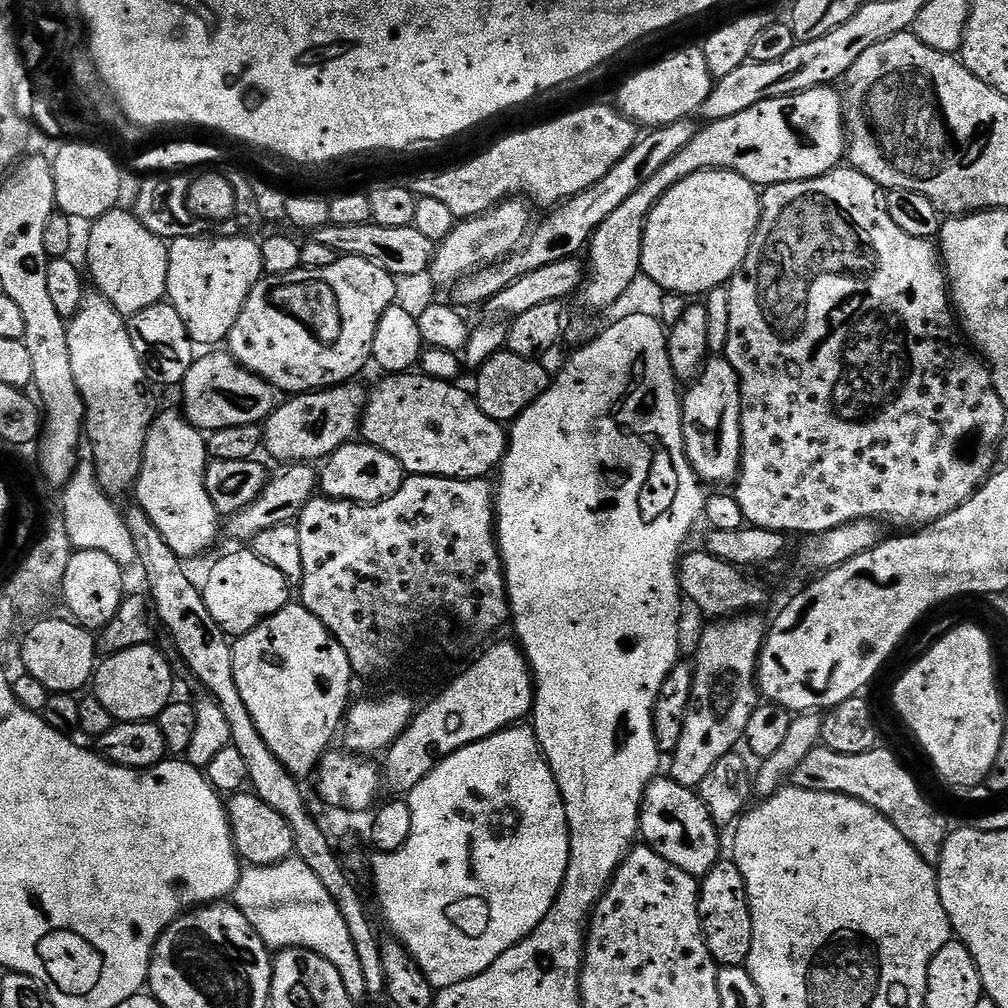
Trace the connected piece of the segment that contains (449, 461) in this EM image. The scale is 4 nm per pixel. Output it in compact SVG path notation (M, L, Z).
M419 371L388 374L373 392L367 393L362 417L363 439L378 450L386 450L404 467L405 473L414 476L445 476L455 480L479 480L487 472L495 473L504 461L508 449L508 432L499 420L490 418L478 406L471 391L463 392L456 382L435 380Z

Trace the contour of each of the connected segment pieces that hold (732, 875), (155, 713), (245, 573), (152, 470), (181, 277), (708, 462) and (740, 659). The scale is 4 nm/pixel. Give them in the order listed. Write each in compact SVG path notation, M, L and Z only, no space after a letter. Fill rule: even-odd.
M734 862L716 864L699 881L700 925L704 927L704 941L717 965L739 968L747 965L752 941L752 919L742 870Z
M152 644L122 650L99 661L94 673L94 695L98 702L102 702L102 706L106 706L106 710L110 710L113 721L155 721L165 706L174 699L172 668L168 665L167 658Z
M251 550L244 552L232 552L229 556L224 556L208 572L208 581L202 584L206 610L218 622L220 627L229 634L243 634L252 628L257 628L267 616L274 615L278 610L282 610L290 603L290 585L288 579L282 574L282 570L274 570L270 562L262 562Z
M179 411L164 412L153 419L148 428L148 437L144 447L144 461L140 467L140 476L134 485L135 503L144 509L154 526L158 526L158 534L166 538L166 546L174 550L174 554L185 562L191 562L200 556L216 540L216 531L221 531L222 524L214 502L210 502L210 494L206 490L206 470L210 463L208 442L205 433L187 419Z
M246 236L177 238L168 244L167 303L182 314L193 345L220 346L227 341L234 322L254 286L265 275L262 250Z
M726 358L709 359L701 368L689 392L685 391L682 396L684 405L684 452L692 463L693 470L701 481L712 486L724 486L724 483L735 481L740 475L740 455L742 454L742 426L740 425L740 379L730 366Z
M741 614L717 619L700 636L696 644L696 660L692 673L692 701L682 726L682 738L671 753L670 779L693 790L699 789L702 778L710 774L714 762L744 740L744 731L758 703L758 669L760 652L769 621L760 614Z

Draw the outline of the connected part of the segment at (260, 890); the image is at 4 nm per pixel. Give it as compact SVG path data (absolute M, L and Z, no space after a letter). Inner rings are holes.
M289 858L270 866L245 867L236 884L234 903L246 914L250 926L254 926L269 949L283 949L287 942L291 947L316 952L335 966L348 992L364 992L362 967L346 922L318 875L302 859Z

